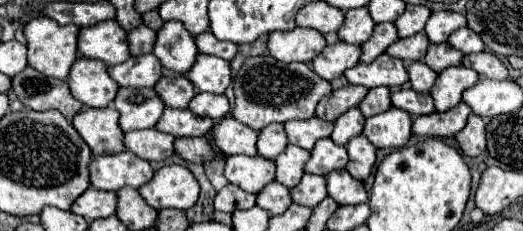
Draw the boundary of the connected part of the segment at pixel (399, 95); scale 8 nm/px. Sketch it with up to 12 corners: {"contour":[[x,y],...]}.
{"contour":[[394,92],[392,106],[412,116],[436,112],[428,92]]}

